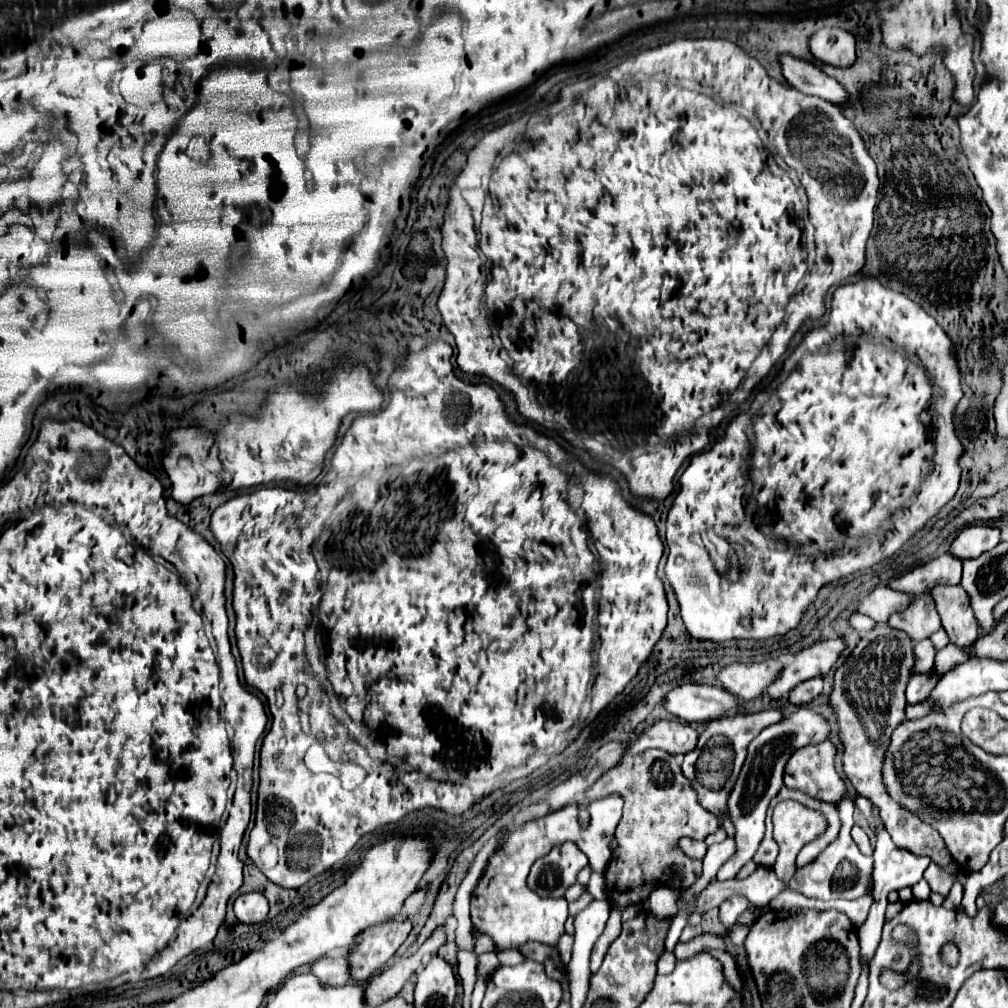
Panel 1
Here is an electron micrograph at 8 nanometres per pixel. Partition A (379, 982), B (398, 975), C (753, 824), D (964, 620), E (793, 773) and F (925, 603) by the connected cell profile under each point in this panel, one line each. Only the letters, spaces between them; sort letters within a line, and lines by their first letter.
A B
C
D
E
F

